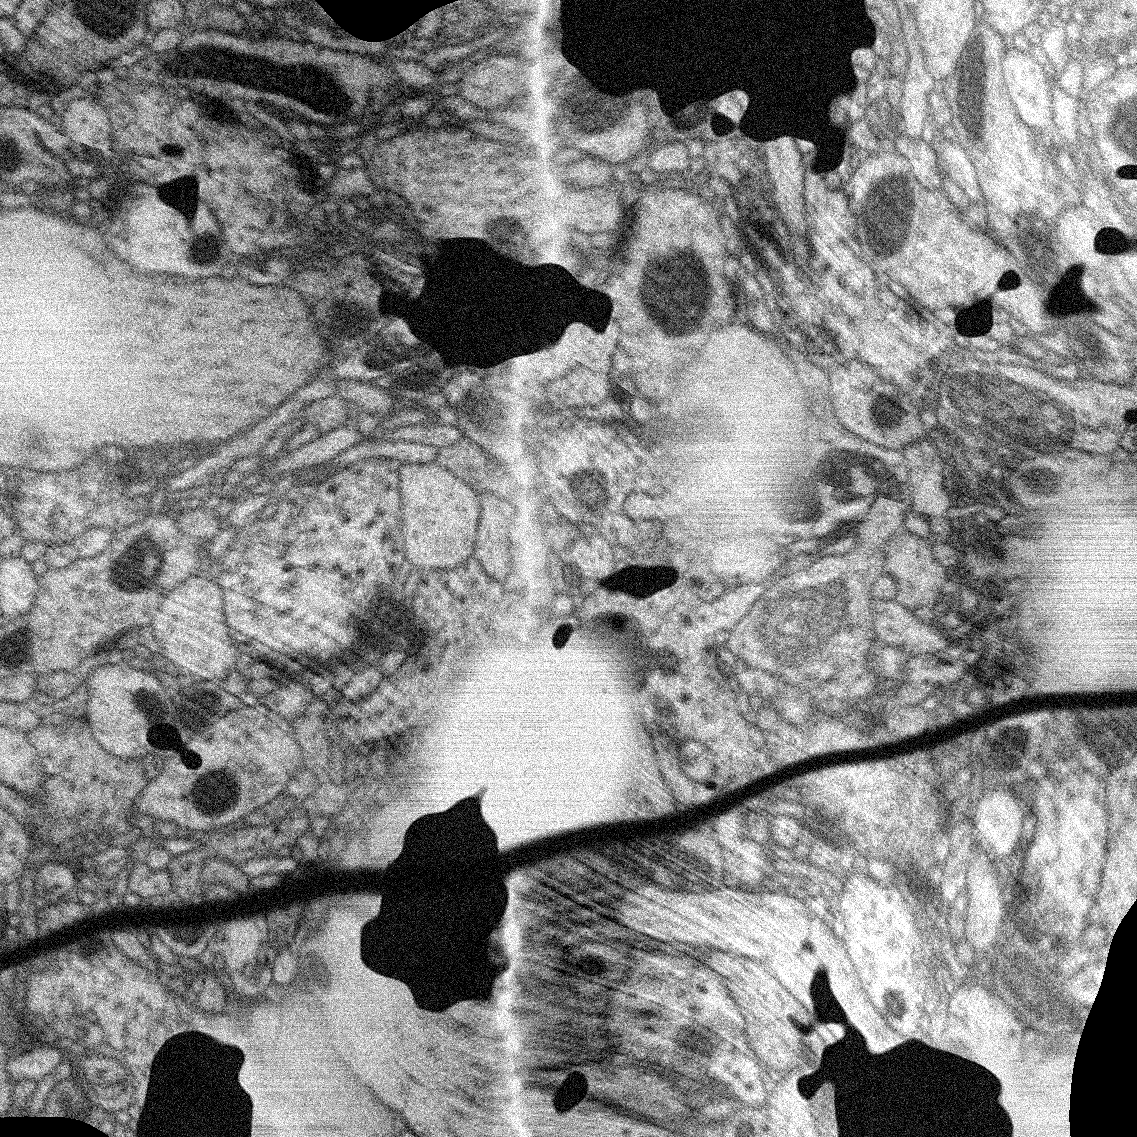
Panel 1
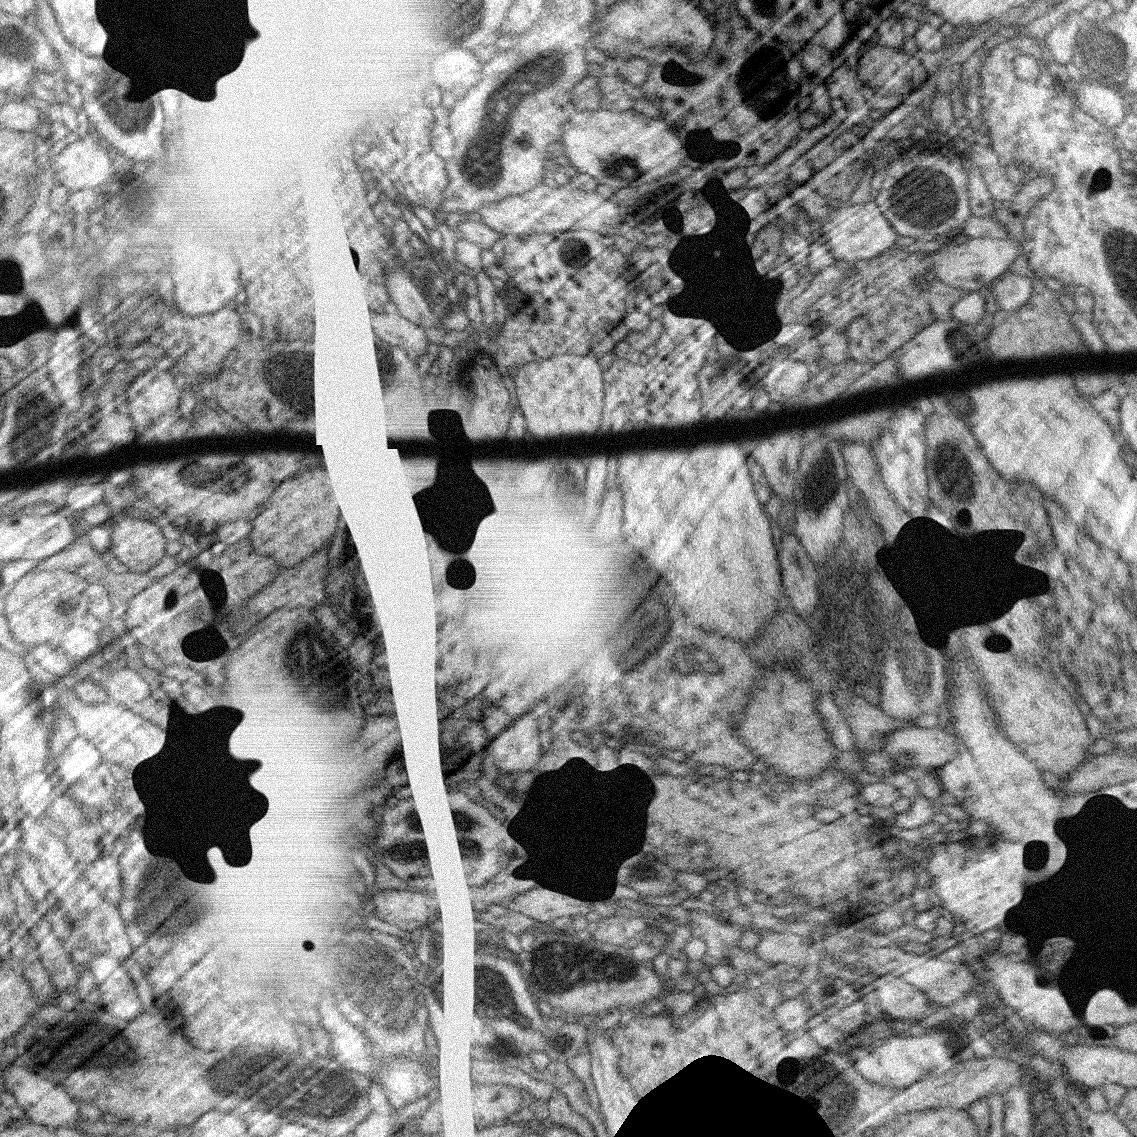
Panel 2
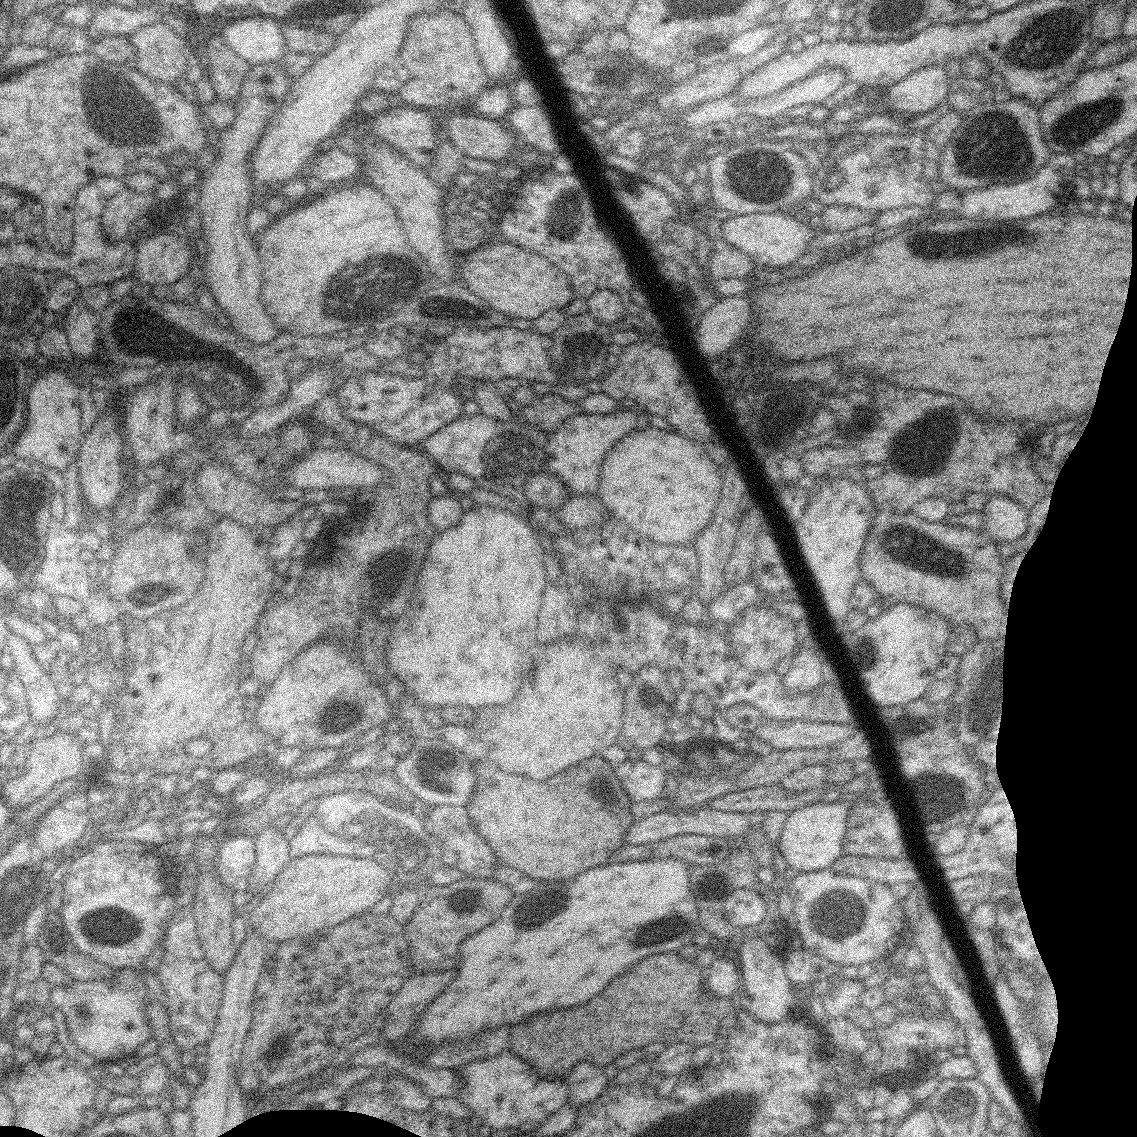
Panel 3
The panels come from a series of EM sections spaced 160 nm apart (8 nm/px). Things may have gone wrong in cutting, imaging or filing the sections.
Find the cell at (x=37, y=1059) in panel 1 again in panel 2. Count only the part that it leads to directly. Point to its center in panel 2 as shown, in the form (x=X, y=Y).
(x=1061, y=42)

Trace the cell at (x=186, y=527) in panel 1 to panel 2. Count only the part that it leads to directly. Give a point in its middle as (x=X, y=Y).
(x=479, y=233)

